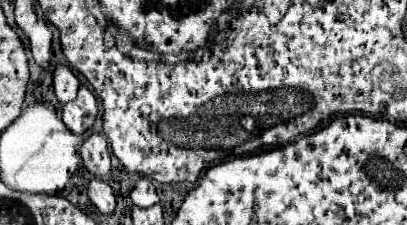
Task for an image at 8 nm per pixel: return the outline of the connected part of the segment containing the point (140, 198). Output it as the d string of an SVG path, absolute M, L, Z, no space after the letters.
M148 177L138 179L138 183L134 185L130 197L132 197L132 203L138 205L138 207L150 207L150 205L156 205L160 201L158 193L156 193L156 189L154 189L154 185Z

